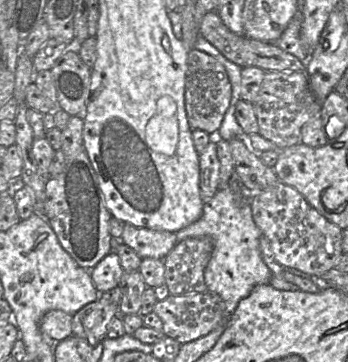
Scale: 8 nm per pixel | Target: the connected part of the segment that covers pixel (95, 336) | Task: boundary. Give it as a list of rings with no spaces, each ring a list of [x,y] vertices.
[[[99,297],[85,305],[72,318],[72,336],[87,340],[90,344],[102,342],[112,320],[120,316],[119,305]]]

